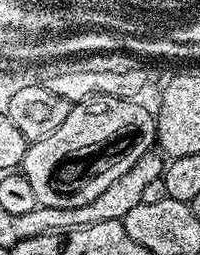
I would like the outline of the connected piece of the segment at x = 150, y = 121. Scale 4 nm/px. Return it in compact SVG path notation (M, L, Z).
M95 94L74 103L57 132L49 132L49 136L30 143L23 157L21 173L29 180L36 203L49 208L81 208L81 204L89 204L91 201L83 198L83 194L79 194L79 198L59 198L59 194L51 194L47 174L51 174L51 166L55 166L55 158L63 158L63 154L71 154L71 150L83 150L83 146L91 146L91 142L103 142L103 138L111 138L115 130L135 130L135 134L143 134L143 138L157 138L156 115L152 111L150 114L141 103L134 98Z

